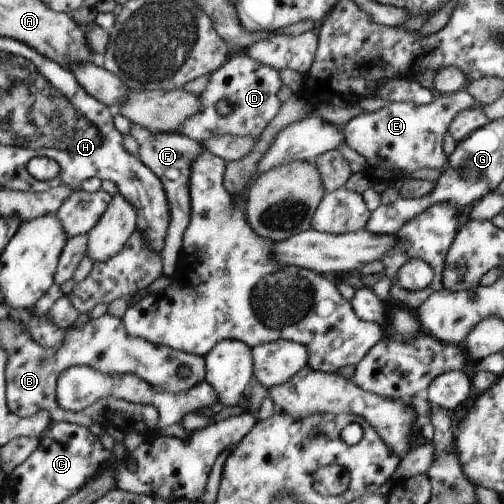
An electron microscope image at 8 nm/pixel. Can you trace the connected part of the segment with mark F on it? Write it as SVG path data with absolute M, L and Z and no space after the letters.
M131 124L128 135L138 145L137 158L156 175L167 193L167 203L169 206L170 220L167 228L167 235L164 239L164 246L158 255L162 264L162 275L171 277L176 270L177 262L182 257L182 235L187 227L190 214L190 201L188 192L188 177L191 164L198 158L204 150L201 143L194 142L188 137L177 132L171 133L149 133L141 126Z

